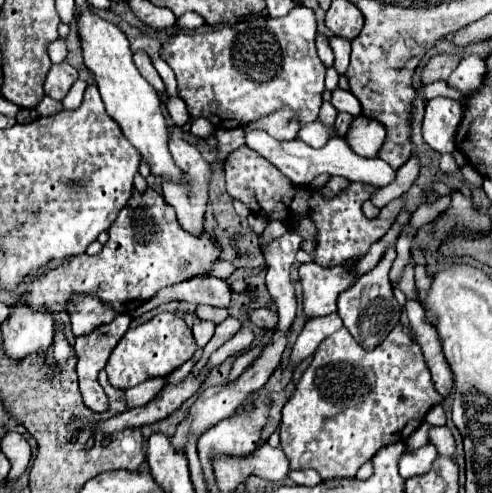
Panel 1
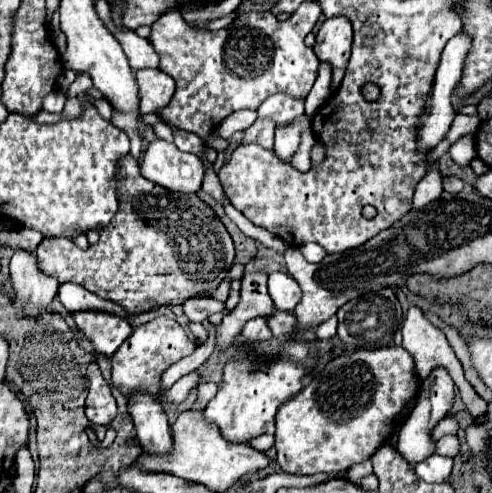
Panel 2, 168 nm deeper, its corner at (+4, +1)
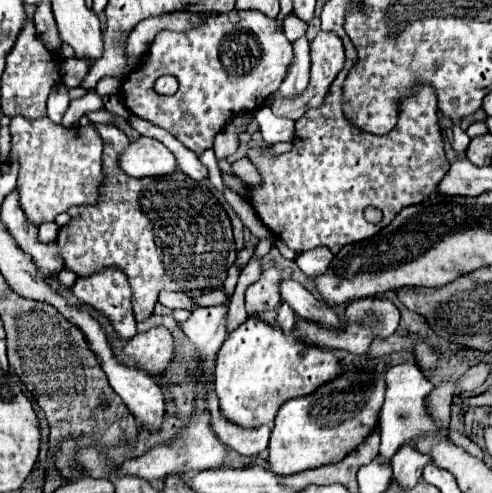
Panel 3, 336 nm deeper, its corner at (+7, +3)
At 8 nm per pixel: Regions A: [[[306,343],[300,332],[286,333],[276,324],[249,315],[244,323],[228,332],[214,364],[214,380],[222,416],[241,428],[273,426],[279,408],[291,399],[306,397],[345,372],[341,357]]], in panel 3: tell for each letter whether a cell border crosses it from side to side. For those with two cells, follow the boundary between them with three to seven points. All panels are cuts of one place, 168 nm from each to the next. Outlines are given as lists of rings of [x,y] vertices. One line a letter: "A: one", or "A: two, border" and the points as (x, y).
A: one

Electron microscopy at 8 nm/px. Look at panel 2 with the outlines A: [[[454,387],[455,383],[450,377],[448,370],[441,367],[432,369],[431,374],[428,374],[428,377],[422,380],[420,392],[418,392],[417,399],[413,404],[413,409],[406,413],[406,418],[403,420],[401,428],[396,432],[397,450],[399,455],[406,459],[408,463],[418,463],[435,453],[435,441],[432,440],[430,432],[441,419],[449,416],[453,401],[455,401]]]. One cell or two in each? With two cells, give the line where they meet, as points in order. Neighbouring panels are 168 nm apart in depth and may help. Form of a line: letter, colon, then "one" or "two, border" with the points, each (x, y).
A: one

